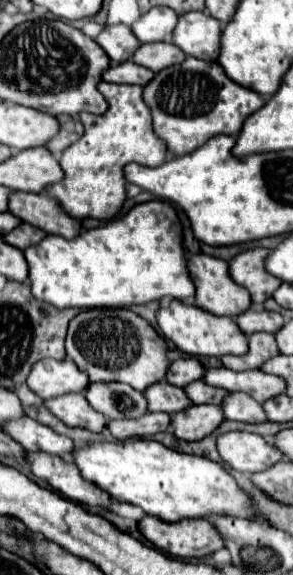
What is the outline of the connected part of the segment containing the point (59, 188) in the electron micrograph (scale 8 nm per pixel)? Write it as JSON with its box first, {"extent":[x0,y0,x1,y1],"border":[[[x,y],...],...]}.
{"extent":[47,83,167,219],"border":[[[99,83],[99,91],[109,103],[109,111],[105,115],[81,113],[79,119],[85,127],[85,135],[73,143],[61,157],[61,167],[65,171],[65,179],[47,187],[55,199],[59,199],[61,207],[75,219],[113,219],[127,195],[125,185],[127,179],[123,175],[123,167],[131,161],[159,167],[165,163],[167,147],[161,141],[151,123],[151,111],[143,101],[143,89],[137,85],[115,85],[115,83]]]}

